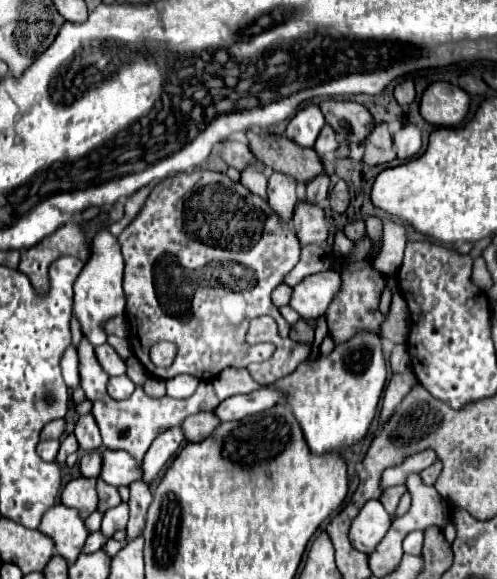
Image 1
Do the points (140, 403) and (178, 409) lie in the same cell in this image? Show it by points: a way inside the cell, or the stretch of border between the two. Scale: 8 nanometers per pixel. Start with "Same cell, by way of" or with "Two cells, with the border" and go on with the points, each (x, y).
Same cell, by way of (152, 406), (160, 419), (172, 419)

